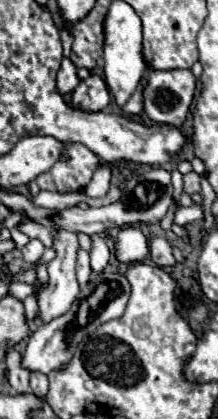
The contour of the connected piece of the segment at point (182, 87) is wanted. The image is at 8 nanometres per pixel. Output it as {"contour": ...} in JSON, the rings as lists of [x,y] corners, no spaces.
{"contour":[[[150,70],[150,80],[144,88],[144,110],[154,122],[180,128],[188,116],[194,92],[196,92],[196,78],[190,70],[162,70],[162,72]]]}

